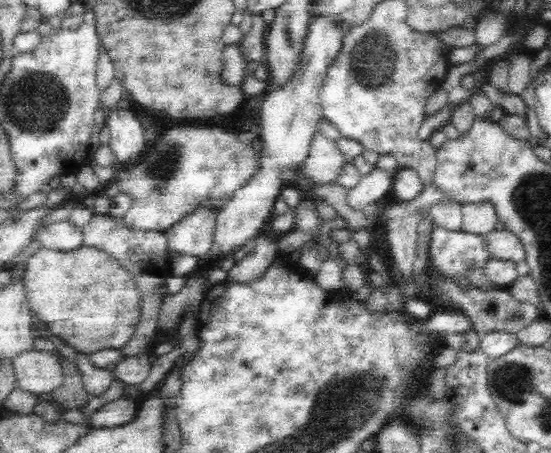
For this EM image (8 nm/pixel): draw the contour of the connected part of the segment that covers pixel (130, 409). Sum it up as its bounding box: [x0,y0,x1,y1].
[90,396,139,428]

